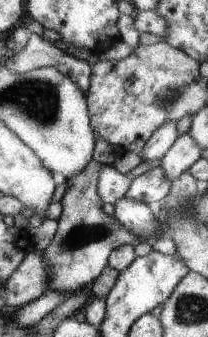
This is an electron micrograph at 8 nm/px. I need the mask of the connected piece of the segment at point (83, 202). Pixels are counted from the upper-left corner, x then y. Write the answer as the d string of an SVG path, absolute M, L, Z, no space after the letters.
M91 158L81 171L62 180L66 182L66 190L59 201L61 213L57 219L57 229L50 244L40 251L47 268L45 292L54 289L72 294L86 285L91 285L107 265L107 258L113 248L120 245L134 247L139 243L139 238L123 227L114 215L106 215L102 211L98 192L95 191L99 166L100 164Z

